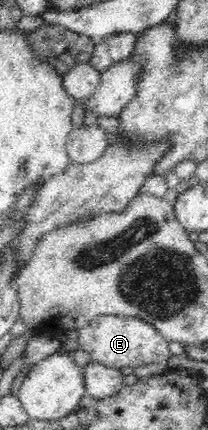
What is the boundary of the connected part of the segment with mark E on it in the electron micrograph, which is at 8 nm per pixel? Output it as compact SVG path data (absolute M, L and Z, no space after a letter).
M98 315L92 318L84 328L78 331L80 350L86 350L91 361L106 367L120 370L123 367L133 369L153 363L168 364L170 351L166 340L151 324L138 318L116 315Z

